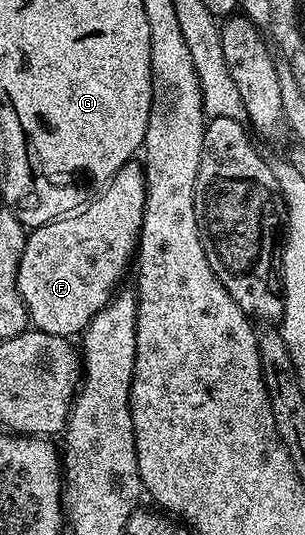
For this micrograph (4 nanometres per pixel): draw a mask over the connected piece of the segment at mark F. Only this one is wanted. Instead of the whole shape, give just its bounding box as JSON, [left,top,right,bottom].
[17,163,145,339]

